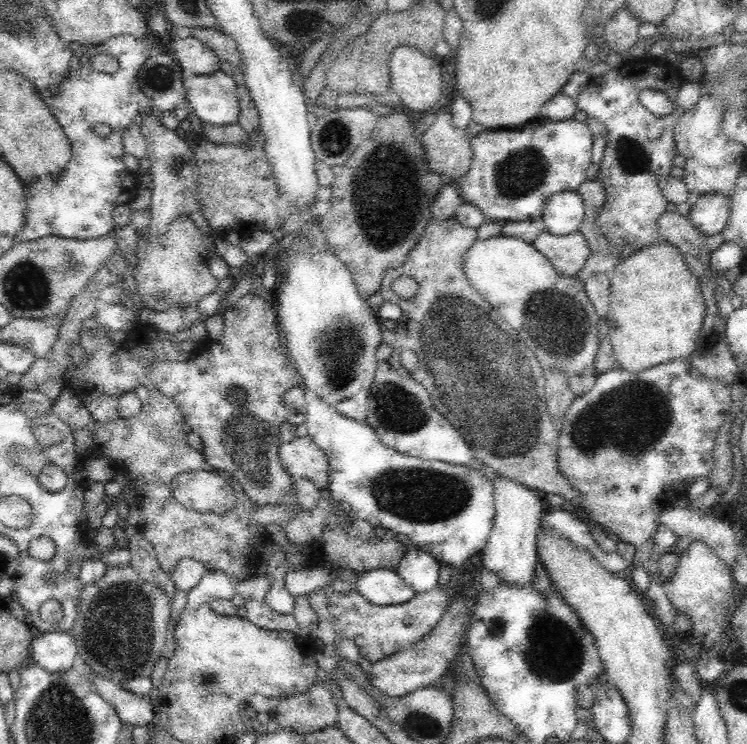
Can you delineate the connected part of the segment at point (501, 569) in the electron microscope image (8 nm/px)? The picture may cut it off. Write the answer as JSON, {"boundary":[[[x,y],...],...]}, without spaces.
{"boundary":[[[495,476],[494,505],[495,520],[487,543],[482,549],[480,564],[483,568],[498,575],[502,583],[508,585],[531,585],[534,580],[535,566],[538,564],[536,540],[543,523],[546,508],[537,494],[508,478]]]}

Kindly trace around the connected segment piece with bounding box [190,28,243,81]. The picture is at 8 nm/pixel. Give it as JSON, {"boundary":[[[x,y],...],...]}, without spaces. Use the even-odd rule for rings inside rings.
{"boundary":[[[190,28],[190,35],[198,38],[207,48],[210,48],[221,61],[229,62],[234,75],[241,81],[242,53],[240,53],[240,46],[236,45],[232,36],[214,28]]]}

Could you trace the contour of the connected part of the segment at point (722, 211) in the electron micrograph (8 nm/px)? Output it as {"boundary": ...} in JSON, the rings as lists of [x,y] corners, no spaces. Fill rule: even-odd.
{"boundary":[[[715,192],[700,195],[691,206],[689,218],[694,228],[703,236],[721,232],[728,222],[731,211],[731,195],[716,194]]]}

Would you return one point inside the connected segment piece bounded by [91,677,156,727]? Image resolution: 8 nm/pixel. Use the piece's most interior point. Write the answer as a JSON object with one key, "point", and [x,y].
{"point":[136,709]}

